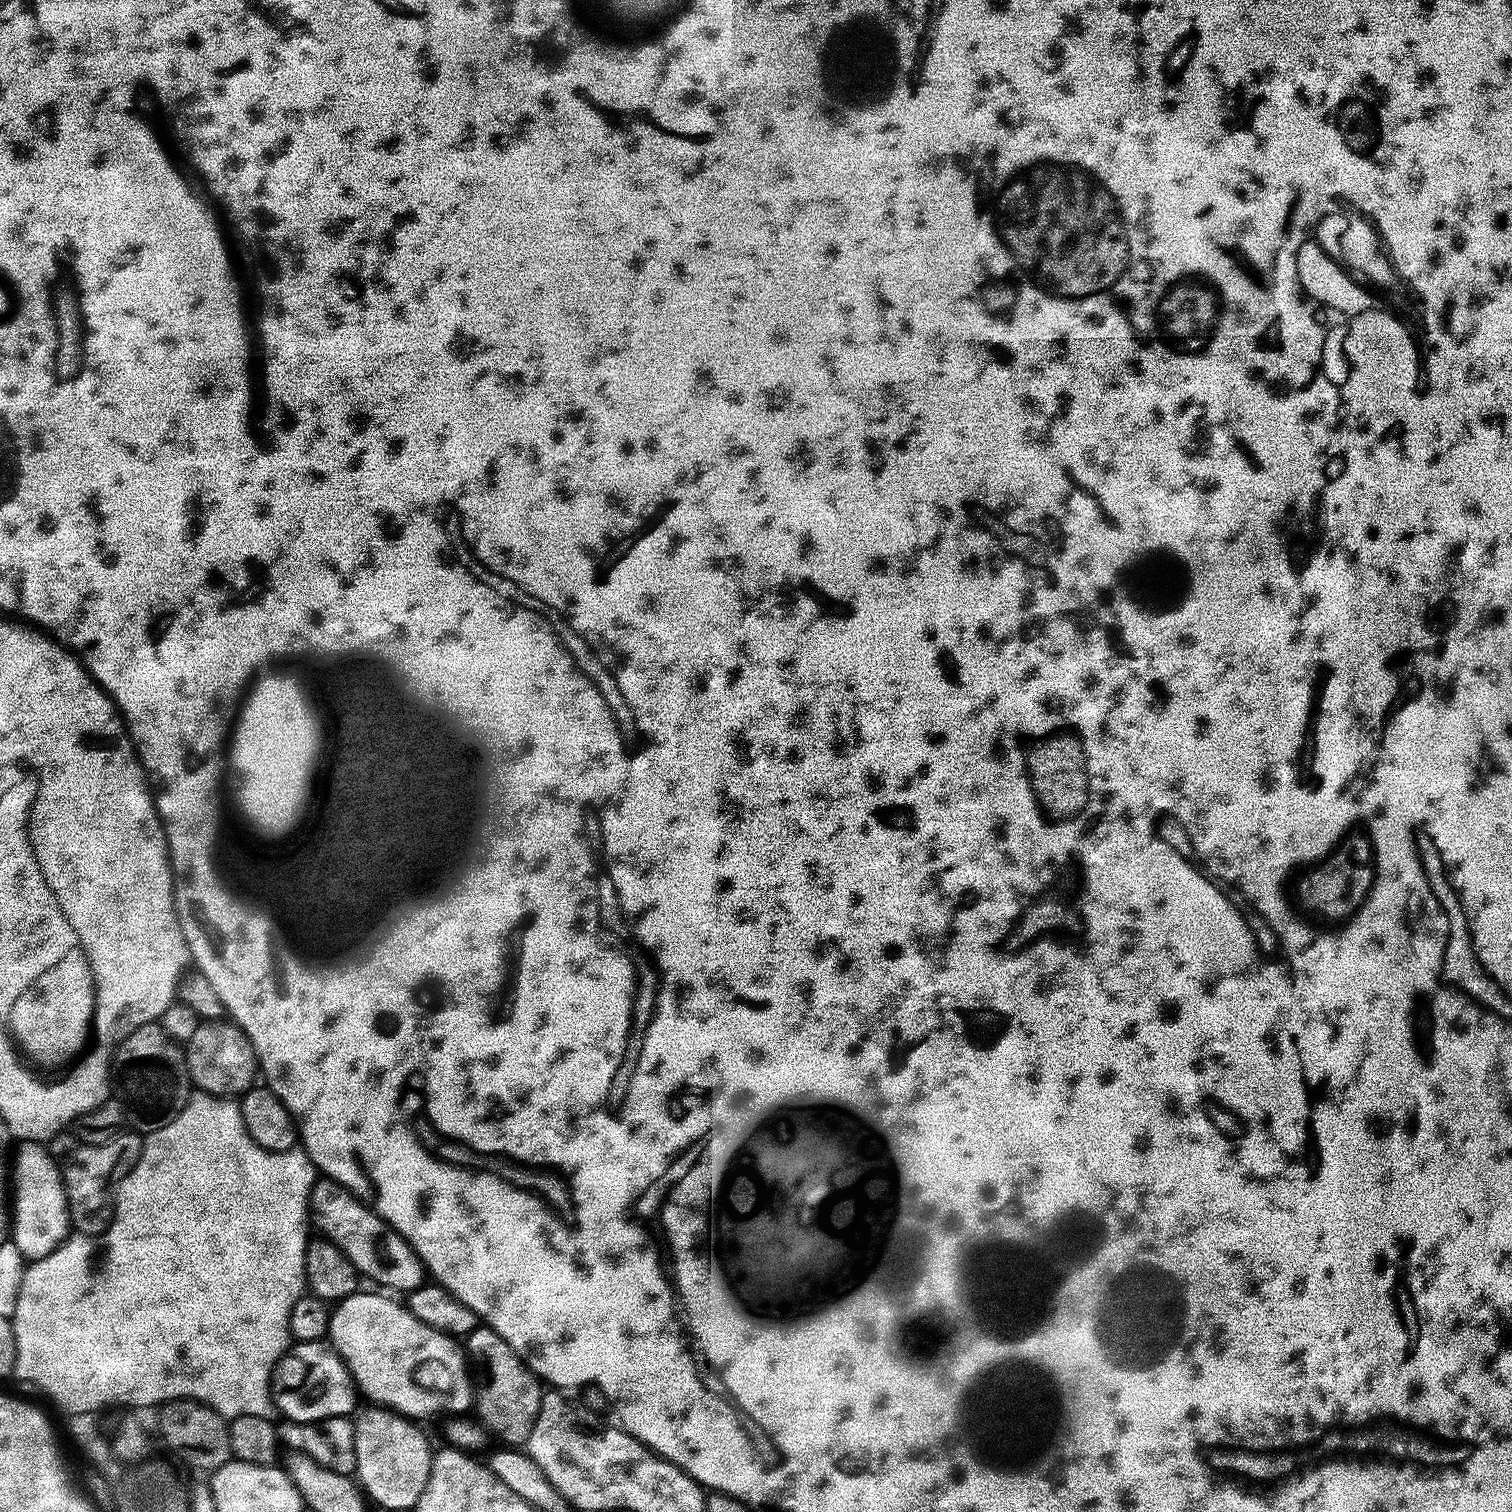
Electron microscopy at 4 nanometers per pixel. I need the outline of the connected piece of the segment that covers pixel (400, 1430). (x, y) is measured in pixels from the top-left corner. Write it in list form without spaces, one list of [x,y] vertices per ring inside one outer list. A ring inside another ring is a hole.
[[[368,1406],[362,1412],[354,1420],[355,1475],[359,1487],[373,1505],[415,1509],[422,1490],[426,1490],[434,1455],[434,1448],[428,1445],[427,1434],[416,1425],[419,1423],[415,1419],[402,1416],[391,1408]]]

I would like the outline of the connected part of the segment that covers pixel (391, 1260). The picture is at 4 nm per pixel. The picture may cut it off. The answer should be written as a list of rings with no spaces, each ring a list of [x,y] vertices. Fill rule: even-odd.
[[[331,1178],[317,1179],[312,1188],[310,1216],[321,1228],[323,1239],[334,1242],[350,1262],[354,1262],[361,1277],[369,1276],[376,1284],[385,1284],[393,1293],[407,1294],[426,1283],[426,1269],[420,1255],[409,1246],[408,1241],[389,1229],[369,1205],[360,1200],[348,1188]]]

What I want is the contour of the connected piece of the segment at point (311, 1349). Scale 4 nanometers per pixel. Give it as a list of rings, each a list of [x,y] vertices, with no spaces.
[[[324,1340],[314,1342],[296,1342],[281,1356],[276,1367],[272,1370],[272,1403],[285,1417],[285,1421],[293,1424],[315,1424],[318,1420],[329,1420],[335,1416],[351,1417],[357,1411],[356,1396],[358,1389],[348,1371],[342,1357],[332,1347],[331,1343]]]

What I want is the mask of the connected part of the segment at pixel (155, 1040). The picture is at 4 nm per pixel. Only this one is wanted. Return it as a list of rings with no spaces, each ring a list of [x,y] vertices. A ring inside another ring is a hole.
[[[156,1022],[135,1028],[116,1048],[110,1061],[110,1080],[114,1085],[115,1099],[124,1103],[127,1123],[137,1133],[155,1134],[158,1130],[166,1128],[170,1122],[174,1122],[174,1118],[181,1116],[187,1109],[188,1097],[193,1095],[194,1085],[188,1077],[188,1063],[184,1054],[185,1049],[172,1037],[167,1036]]]

